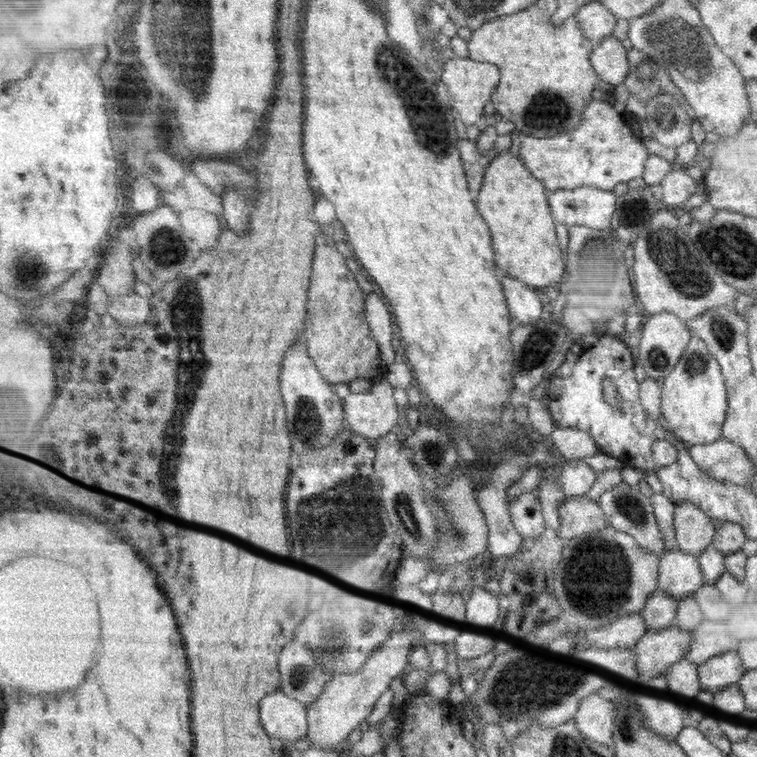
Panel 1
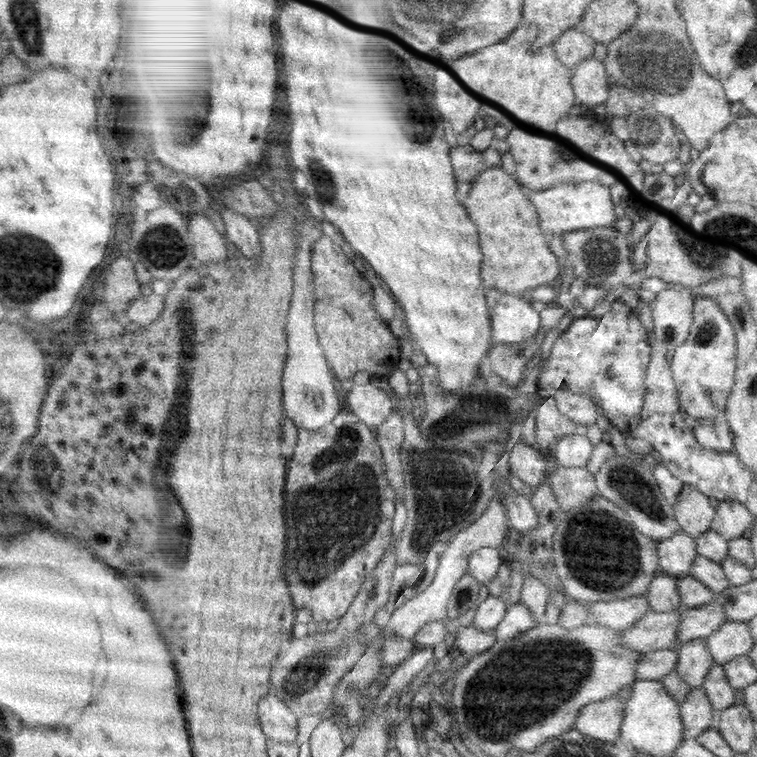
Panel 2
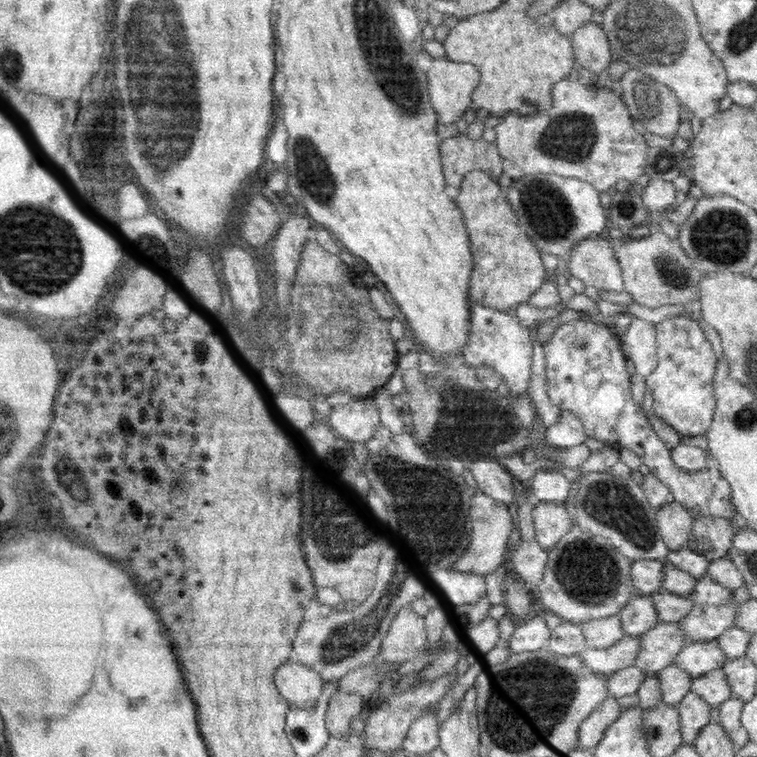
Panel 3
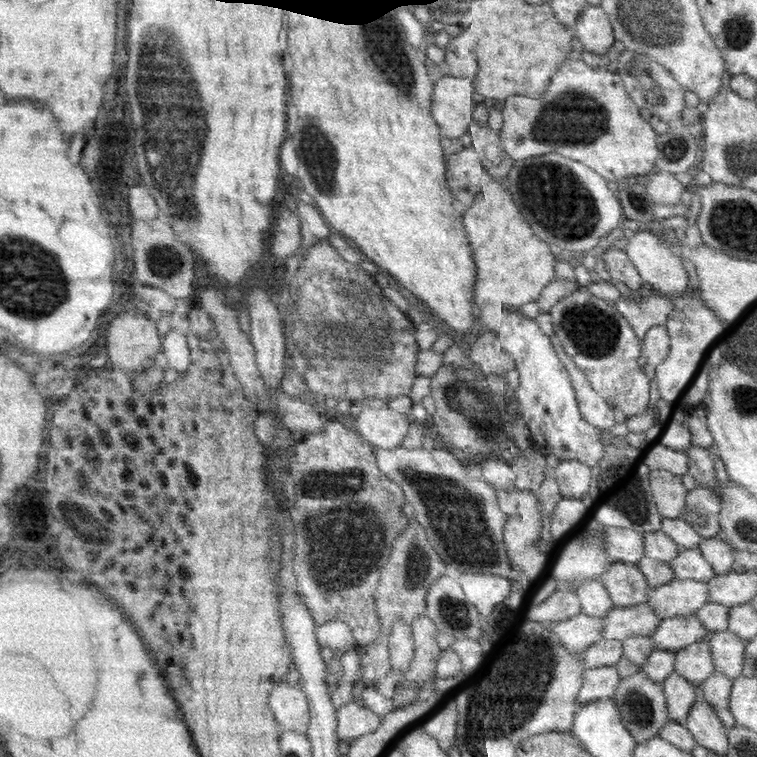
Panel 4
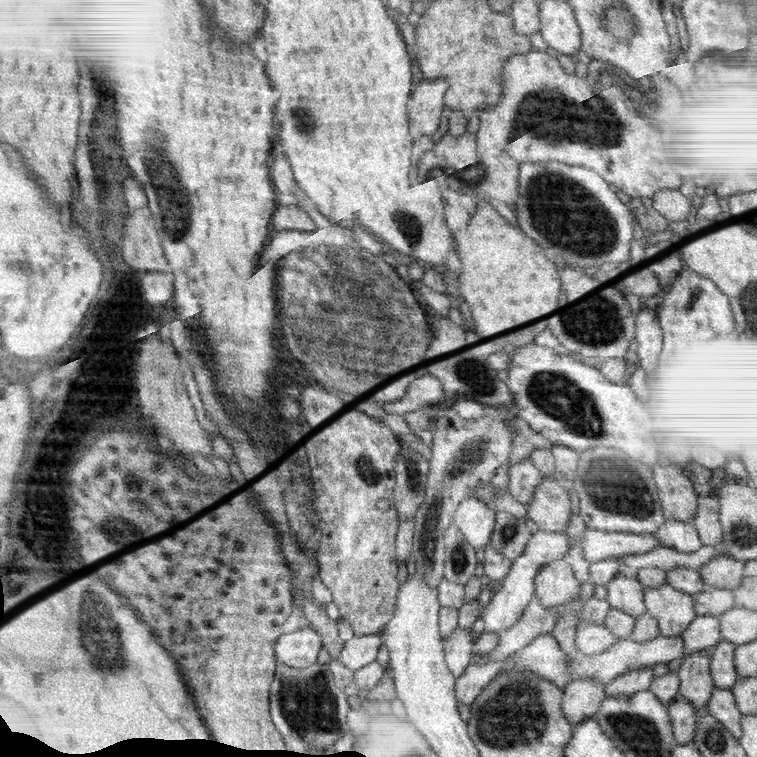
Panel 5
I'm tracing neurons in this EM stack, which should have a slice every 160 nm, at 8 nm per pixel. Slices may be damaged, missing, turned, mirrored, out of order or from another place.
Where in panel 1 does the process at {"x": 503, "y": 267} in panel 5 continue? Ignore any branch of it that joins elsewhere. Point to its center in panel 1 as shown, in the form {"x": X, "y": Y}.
{"x": 514, "y": 201}

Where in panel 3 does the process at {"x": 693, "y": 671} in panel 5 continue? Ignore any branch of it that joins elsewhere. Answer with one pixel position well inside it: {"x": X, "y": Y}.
{"x": 713, "y": 689}

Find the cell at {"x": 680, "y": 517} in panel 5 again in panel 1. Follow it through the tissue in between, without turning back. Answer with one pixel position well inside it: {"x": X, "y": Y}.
{"x": 694, "y": 534}

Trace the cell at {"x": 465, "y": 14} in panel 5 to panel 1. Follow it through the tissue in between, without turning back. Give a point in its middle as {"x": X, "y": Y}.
{"x": 548, "y": 80}

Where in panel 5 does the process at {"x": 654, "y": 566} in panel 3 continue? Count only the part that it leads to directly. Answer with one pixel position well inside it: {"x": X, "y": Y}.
{"x": 516, "y": 591}

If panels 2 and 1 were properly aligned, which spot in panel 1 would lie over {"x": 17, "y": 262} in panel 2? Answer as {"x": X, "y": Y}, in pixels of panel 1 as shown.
{"x": 16, "y": 266}

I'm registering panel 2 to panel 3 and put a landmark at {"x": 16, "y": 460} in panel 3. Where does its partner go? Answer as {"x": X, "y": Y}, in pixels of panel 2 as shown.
{"x": 0, "y": 472}

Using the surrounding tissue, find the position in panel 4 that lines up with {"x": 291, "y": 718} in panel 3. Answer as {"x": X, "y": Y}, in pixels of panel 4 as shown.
{"x": 289, "y": 752}

